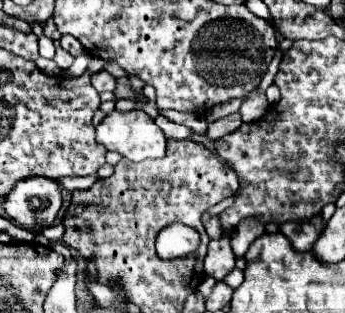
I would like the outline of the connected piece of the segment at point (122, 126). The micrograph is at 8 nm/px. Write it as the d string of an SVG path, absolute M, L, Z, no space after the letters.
M133 109L129 113L119 113L119 111L109 113L101 121L101 125L97 127L97 141L101 145L105 145L109 151L117 151L117 153L121 153L123 157L127 157L131 161L159 159L159 157L165 155L165 145L167 145L167 139L163 135L163 131L155 125L153 117L149 117L141 109Z

